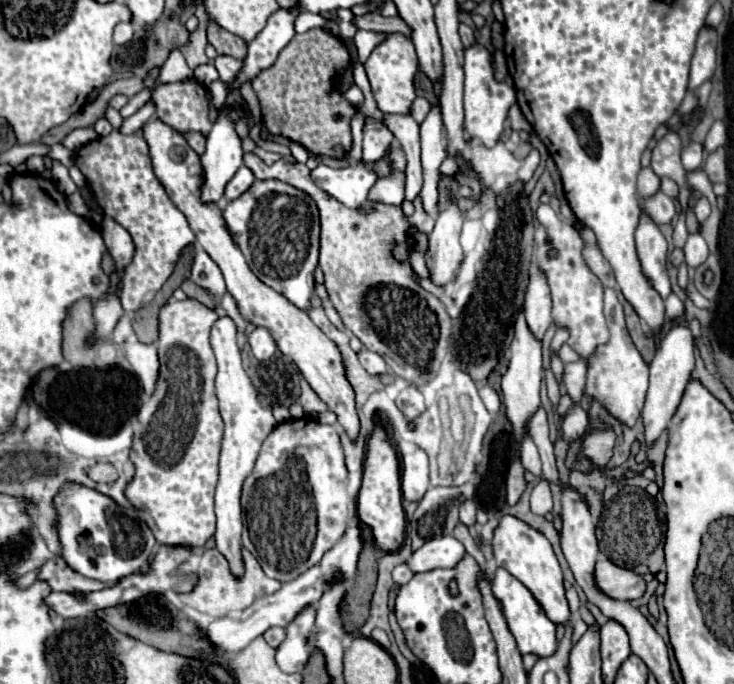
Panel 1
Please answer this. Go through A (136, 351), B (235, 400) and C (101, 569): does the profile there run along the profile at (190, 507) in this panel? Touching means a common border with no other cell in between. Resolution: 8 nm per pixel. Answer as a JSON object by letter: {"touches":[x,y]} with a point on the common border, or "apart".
{"A":{"touches":[158,368]},"B":{"touches":[223,423]},"C":{"touches":[146,524]}}

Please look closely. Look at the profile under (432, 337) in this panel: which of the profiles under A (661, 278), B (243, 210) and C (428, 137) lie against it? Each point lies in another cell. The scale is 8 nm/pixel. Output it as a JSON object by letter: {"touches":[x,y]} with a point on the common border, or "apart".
{"A":"apart","B":{"touches":[313,201]},"C":{"touches":[425,209]}}

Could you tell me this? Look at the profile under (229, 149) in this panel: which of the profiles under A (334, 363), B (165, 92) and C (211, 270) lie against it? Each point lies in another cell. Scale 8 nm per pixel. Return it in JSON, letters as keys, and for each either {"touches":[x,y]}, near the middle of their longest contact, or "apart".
{"A":{"touches":[202,183]},"B":{"touches":[211,127]},"C":"apart"}

